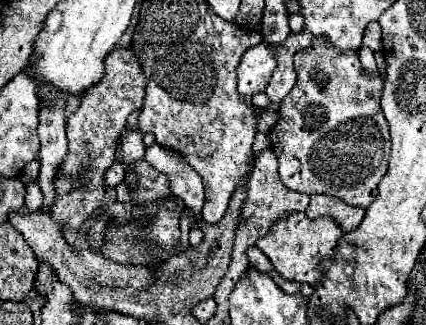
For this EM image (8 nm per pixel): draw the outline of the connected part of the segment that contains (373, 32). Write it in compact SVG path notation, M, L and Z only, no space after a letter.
M370 22L370 26L366 26L364 32L364 46L368 46L370 50L380 50L382 48L382 34L380 34L380 24L378 22Z

